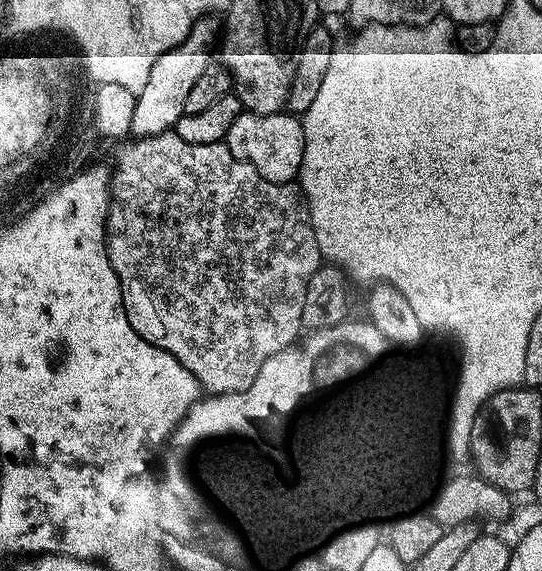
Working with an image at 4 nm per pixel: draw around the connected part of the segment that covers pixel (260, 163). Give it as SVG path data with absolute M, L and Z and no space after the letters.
M240 113L233 121L225 142L233 157L253 165L253 169L257 169L257 173L261 173L261 177L265 177L271 183L287 185L298 180L299 170L305 157L302 118L291 113L277 115Z

